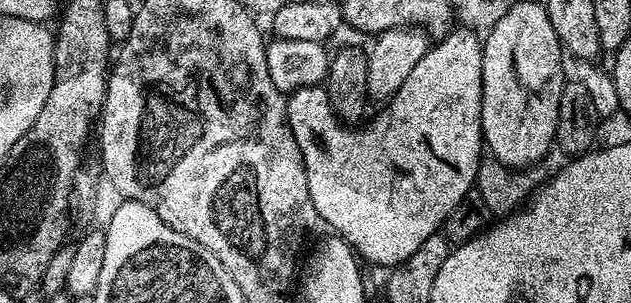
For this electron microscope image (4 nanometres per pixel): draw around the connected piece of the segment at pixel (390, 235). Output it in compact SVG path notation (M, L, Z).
M463 27L457 28L455 31L452 31L446 35L435 47L433 46L432 52L427 56L425 61L421 61L416 67L416 71L412 71L412 75L406 80L406 85L403 87L402 92L396 94L394 98L389 102L388 108L390 110L386 113L386 118L383 121L378 121L374 125L374 129L366 129L367 127L351 127L349 125L342 124L339 121L338 116L334 113L334 107L330 104L330 95L325 88L315 87L312 89L298 89L297 92L291 94L286 103L286 114L290 120L290 126L292 127L292 135L296 135L296 143L300 147L300 155L304 159L304 167L306 168L306 174L308 175L308 191L312 195L312 203L316 203L316 211L320 211L323 222L327 226L331 225L333 232L337 236L341 237L342 240L348 242L349 245L354 249L354 252L358 254L359 258L363 262L371 261L374 265L394 265L390 267L398 267L403 263L409 261L410 257L416 255L420 251L422 245L425 245L427 241L431 240L435 236L434 233L454 212L458 209L458 204L469 195L470 191L475 188L475 181L478 178L478 169L481 167L484 162L484 138L482 136L482 51L484 48L483 42L475 33L471 33L469 29Z

